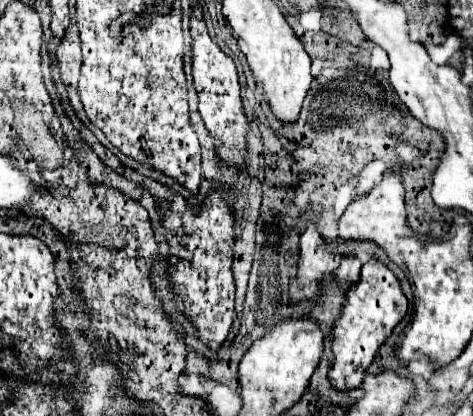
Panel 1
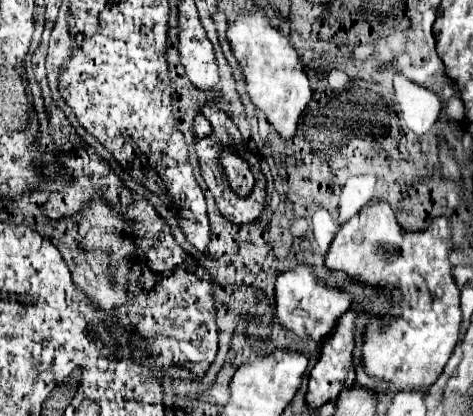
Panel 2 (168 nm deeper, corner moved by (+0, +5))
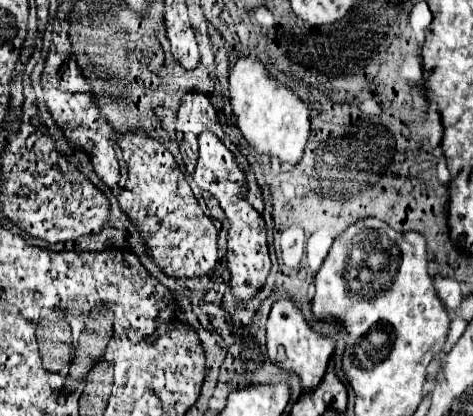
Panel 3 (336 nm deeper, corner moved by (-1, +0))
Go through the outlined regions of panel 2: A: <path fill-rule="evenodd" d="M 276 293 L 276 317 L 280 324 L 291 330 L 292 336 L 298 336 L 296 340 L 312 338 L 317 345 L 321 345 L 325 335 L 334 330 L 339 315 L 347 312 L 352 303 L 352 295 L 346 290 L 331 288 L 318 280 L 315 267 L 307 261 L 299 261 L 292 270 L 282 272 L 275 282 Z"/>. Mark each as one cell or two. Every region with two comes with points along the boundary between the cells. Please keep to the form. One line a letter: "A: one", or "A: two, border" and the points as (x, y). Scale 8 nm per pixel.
A: one

